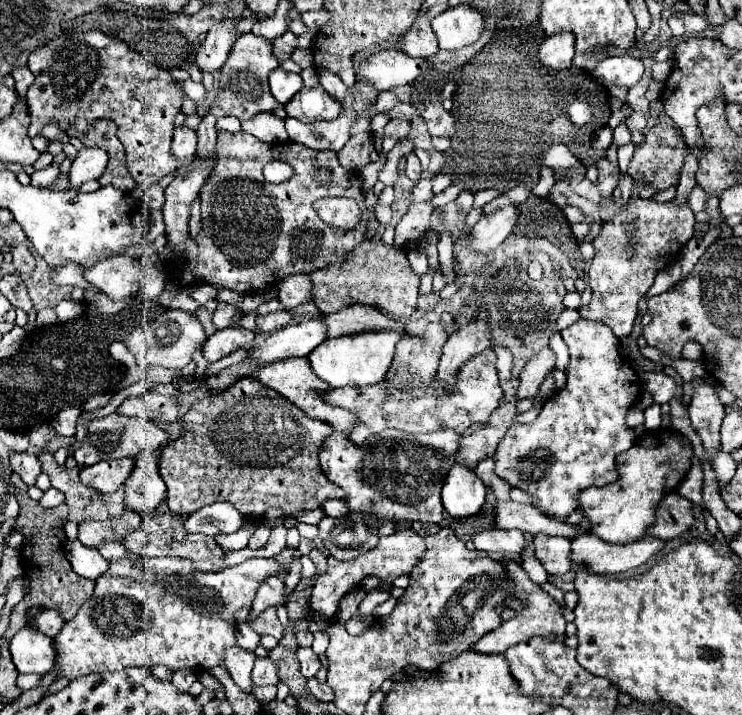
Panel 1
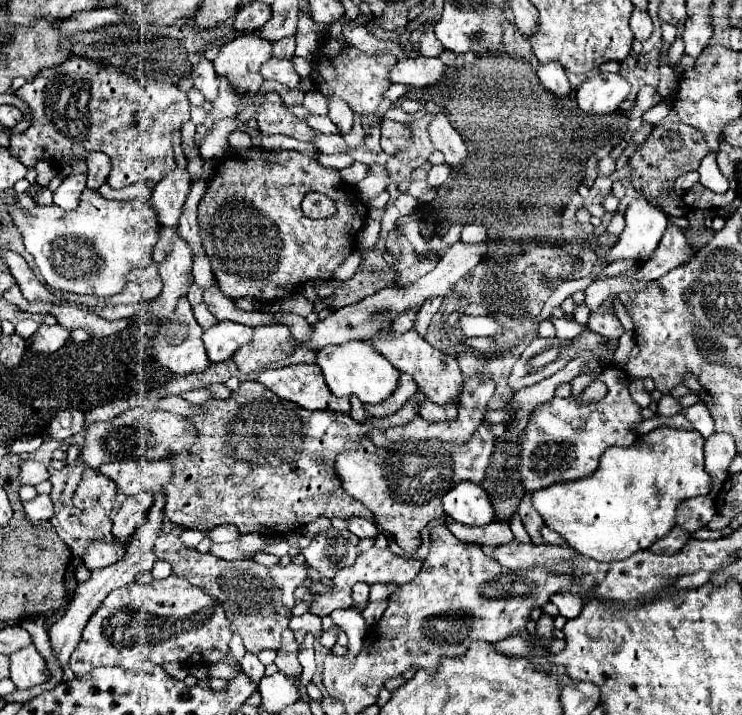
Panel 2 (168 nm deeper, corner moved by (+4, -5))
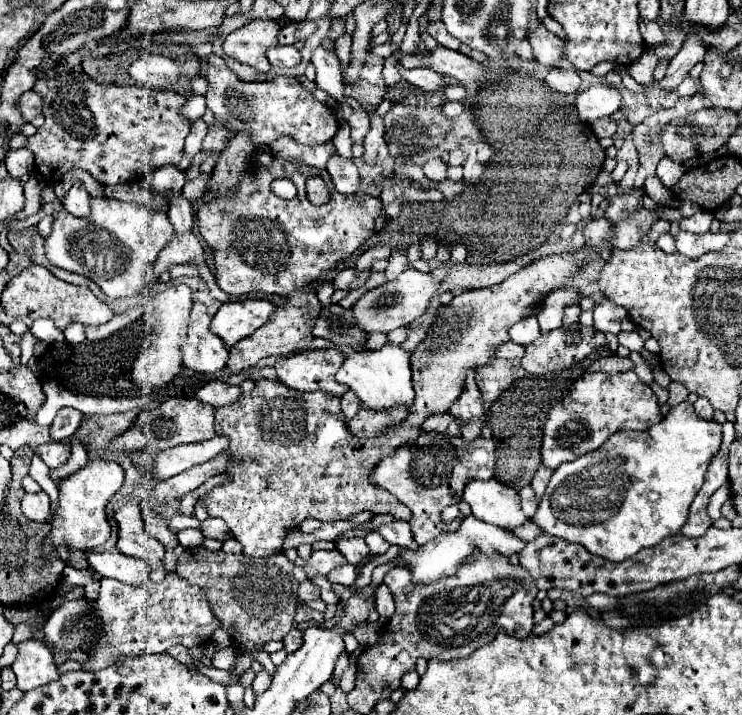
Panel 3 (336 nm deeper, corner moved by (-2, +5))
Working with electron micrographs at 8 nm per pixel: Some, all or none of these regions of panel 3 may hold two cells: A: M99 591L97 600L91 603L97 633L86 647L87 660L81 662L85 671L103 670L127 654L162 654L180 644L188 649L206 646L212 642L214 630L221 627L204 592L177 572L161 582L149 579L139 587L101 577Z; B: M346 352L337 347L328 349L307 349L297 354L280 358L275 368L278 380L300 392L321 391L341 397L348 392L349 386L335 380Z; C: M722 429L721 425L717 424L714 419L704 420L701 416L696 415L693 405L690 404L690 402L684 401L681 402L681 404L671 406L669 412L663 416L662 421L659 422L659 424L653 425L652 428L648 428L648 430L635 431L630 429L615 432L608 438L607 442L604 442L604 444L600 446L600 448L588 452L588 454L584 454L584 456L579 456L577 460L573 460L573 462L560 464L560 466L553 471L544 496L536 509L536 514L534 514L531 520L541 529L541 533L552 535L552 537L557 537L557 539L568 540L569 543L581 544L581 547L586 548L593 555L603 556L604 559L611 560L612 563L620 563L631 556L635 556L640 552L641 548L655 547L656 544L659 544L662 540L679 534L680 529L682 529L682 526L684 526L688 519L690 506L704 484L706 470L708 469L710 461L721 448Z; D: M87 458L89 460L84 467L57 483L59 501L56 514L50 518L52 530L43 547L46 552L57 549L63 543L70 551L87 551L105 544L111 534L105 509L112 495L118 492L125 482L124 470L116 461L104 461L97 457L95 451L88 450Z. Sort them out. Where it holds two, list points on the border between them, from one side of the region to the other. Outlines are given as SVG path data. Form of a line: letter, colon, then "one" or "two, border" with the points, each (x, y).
A: one
B: one
C: one
D: one

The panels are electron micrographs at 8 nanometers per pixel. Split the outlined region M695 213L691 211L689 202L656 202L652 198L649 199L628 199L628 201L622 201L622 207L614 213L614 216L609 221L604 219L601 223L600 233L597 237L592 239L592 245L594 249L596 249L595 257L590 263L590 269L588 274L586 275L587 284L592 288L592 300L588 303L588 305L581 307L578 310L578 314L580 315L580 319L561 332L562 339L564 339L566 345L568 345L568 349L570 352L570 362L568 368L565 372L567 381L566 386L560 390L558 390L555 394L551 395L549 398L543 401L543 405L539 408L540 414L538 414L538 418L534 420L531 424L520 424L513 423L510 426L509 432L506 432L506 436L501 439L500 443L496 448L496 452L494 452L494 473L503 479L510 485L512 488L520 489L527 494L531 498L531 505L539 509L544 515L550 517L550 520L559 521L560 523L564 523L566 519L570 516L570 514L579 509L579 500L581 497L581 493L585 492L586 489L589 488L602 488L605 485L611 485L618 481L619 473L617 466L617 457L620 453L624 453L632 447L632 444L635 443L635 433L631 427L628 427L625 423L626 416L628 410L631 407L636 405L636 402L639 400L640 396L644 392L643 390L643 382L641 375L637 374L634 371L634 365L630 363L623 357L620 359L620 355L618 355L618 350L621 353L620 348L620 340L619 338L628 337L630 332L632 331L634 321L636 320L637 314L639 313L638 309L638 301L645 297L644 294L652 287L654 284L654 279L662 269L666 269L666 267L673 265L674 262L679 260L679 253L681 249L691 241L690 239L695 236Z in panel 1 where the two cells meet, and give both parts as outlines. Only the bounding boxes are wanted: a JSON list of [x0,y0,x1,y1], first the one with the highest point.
[[578,198,695,338],[494,319,644,523]]

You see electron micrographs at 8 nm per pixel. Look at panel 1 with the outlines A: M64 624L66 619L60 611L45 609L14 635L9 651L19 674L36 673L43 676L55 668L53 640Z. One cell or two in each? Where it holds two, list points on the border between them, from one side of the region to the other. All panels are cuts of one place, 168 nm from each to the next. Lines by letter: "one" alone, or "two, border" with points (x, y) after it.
A: two, border (30, 623), (33, 623), (53, 639)

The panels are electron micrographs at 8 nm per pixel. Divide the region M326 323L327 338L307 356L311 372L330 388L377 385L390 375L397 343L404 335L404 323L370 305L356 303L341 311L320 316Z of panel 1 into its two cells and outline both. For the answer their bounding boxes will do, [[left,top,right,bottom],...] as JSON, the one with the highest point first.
[[320,303,404,338],[307,328,404,388]]

